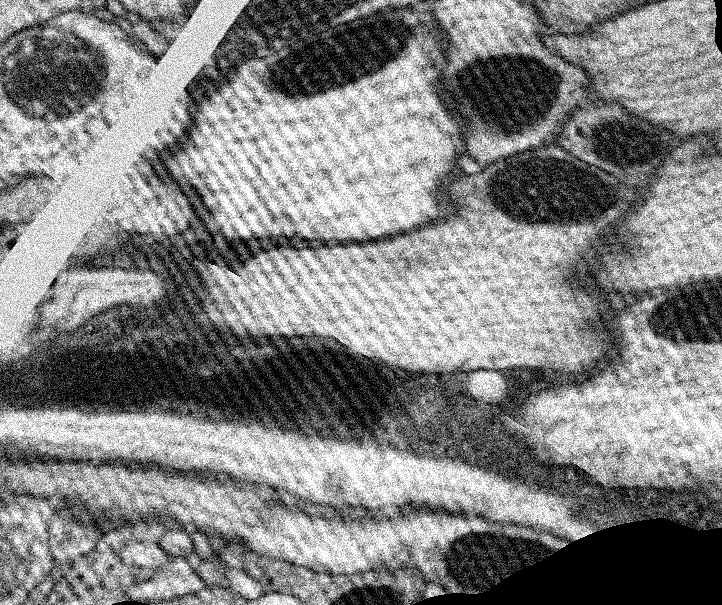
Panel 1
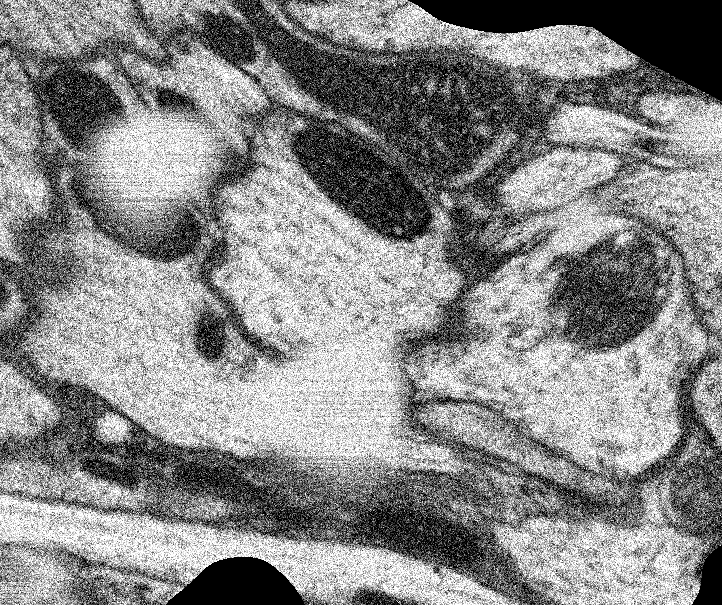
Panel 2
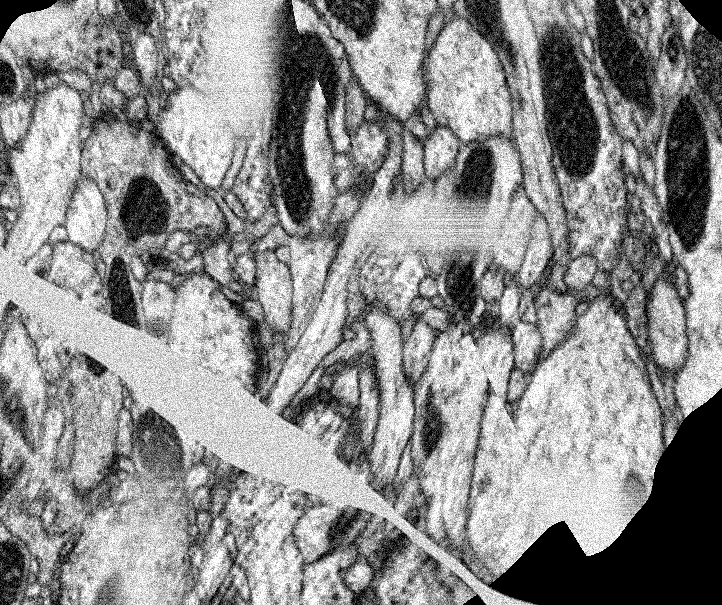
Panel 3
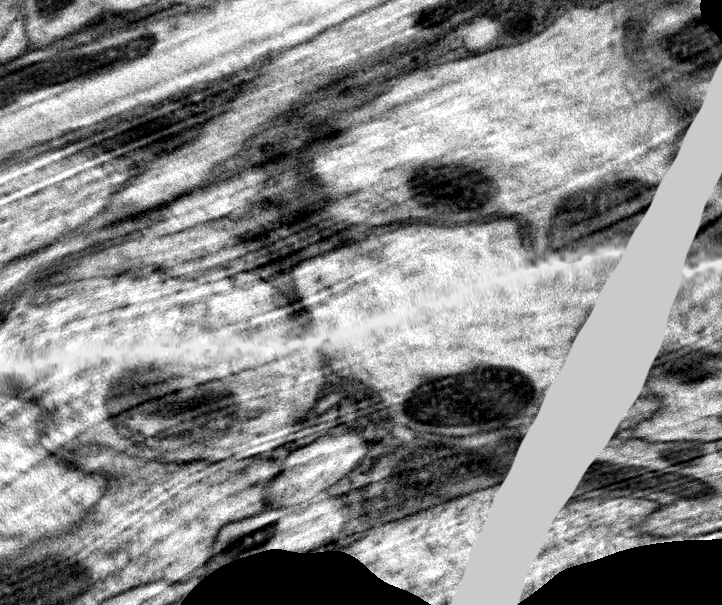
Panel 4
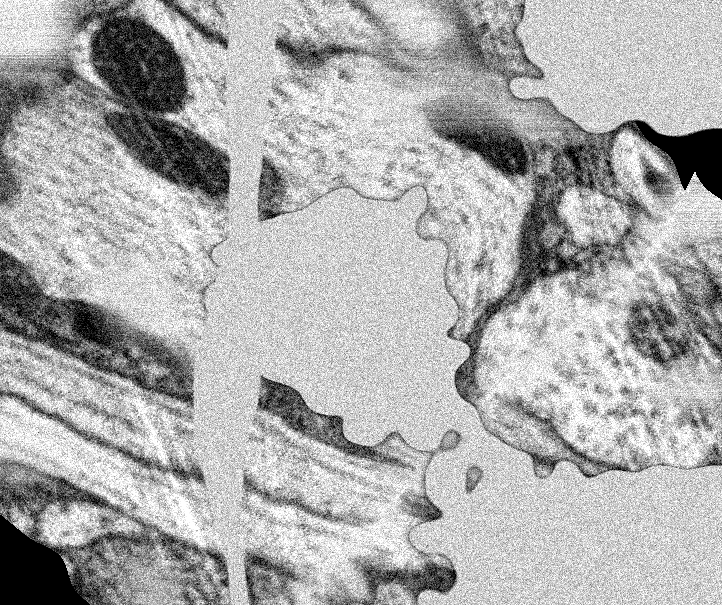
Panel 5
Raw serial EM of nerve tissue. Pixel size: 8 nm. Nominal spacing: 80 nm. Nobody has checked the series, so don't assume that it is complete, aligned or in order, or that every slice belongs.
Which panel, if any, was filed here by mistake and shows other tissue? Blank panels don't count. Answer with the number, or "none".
3

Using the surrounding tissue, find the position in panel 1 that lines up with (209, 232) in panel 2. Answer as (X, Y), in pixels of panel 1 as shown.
(485, 172)

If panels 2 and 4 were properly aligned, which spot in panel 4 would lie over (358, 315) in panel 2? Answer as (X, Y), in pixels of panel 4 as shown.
(349, 314)

